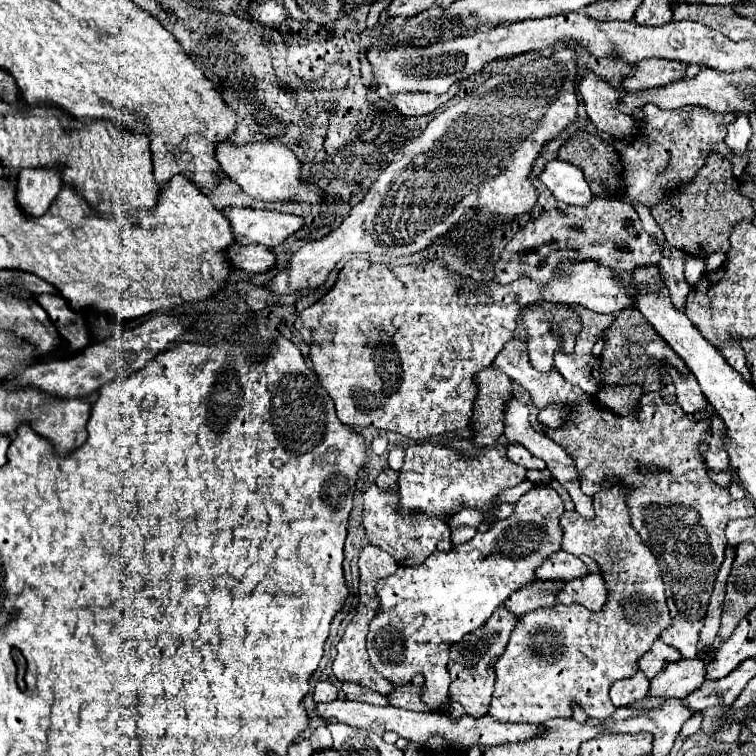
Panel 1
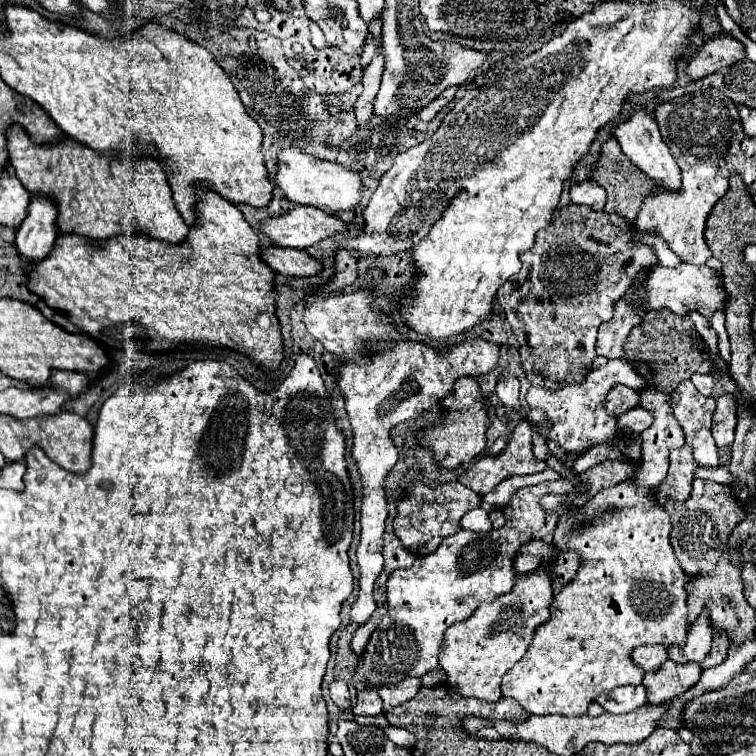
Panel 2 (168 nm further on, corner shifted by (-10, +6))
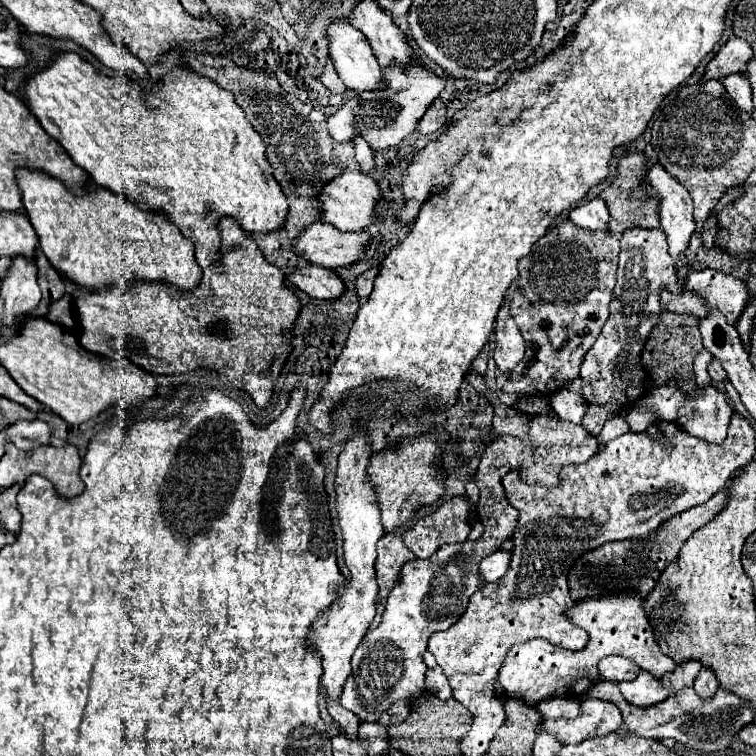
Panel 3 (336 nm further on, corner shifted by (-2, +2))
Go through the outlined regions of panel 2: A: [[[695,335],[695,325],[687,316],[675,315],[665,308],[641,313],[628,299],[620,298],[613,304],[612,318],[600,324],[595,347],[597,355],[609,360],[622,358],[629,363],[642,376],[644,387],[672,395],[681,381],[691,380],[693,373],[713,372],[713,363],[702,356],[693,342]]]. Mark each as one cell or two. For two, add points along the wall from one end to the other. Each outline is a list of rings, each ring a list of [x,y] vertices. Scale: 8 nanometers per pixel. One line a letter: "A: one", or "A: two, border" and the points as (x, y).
A: two, border (642, 313), (640, 322), (629, 331), (622, 343), (621, 357)

